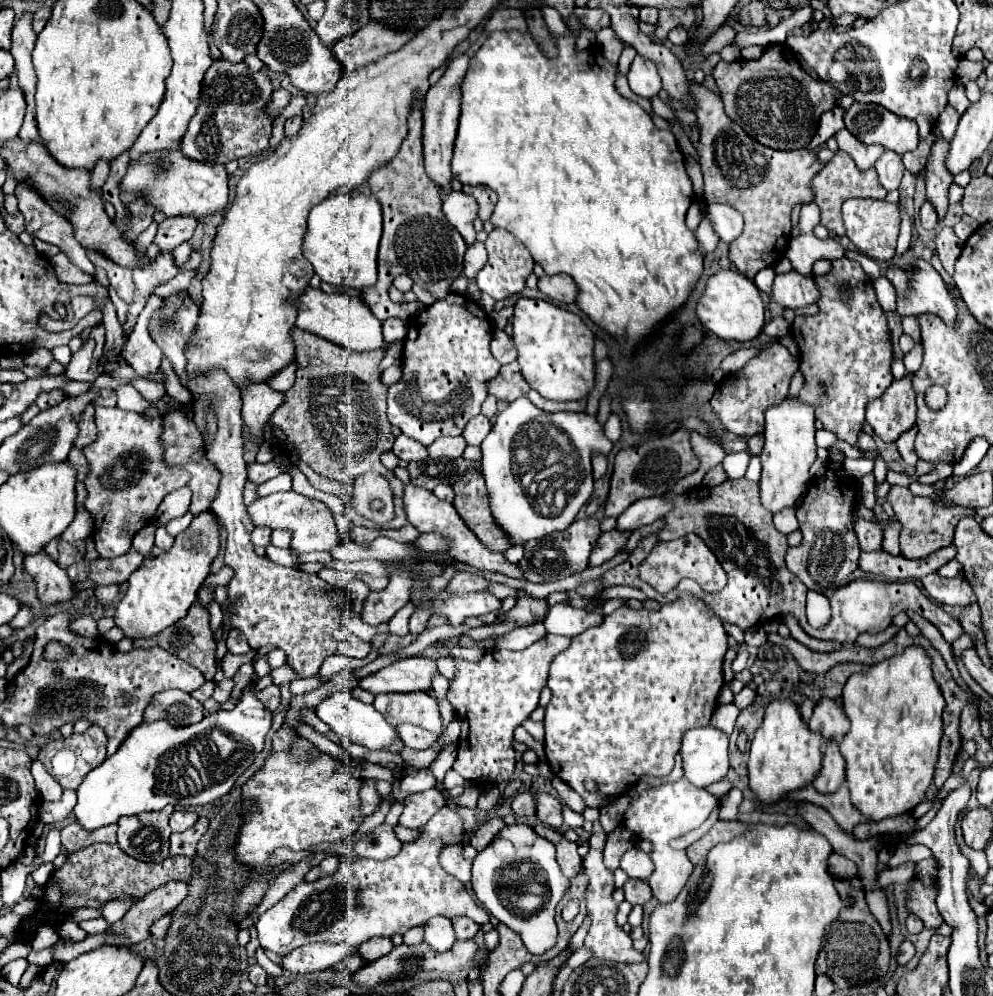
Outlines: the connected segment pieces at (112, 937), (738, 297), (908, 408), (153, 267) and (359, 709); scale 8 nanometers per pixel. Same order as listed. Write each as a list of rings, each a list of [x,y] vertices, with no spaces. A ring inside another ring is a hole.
[[[168,882],[166,886],[152,890],[150,896],[134,902],[122,920],[106,928],[104,944],[128,948],[136,942],[146,940],[152,922],[156,922],[166,914],[172,914],[174,908],[186,898],[186,894],[188,886],[182,882]]]
[[[722,270],[708,278],[708,286],[696,306],[696,314],[708,332],[722,340],[750,342],[758,338],[764,326],[764,302],[758,286],[736,270]]]
[[[912,374],[894,380],[890,388],[866,408],[866,422],[884,442],[894,442],[916,422],[916,400],[912,390]]]
[[[160,252],[158,258],[152,260],[148,266],[134,270],[134,286],[136,288],[134,288],[134,300],[128,306],[126,322],[122,326],[124,342],[132,334],[134,326],[136,326],[136,320],[138,320],[142,308],[146,306],[146,300],[154,294],[154,288],[160,286],[160,284],[166,284],[176,274],[178,274],[178,266],[176,266],[176,260],[174,260],[172,252]]]
[[[336,692],[328,698],[324,698],[316,708],[314,708],[316,716],[328,724],[328,728],[332,732],[336,732],[344,742],[354,742],[354,744],[362,744],[370,750],[386,750],[394,738],[396,738],[396,732],[394,728],[384,720],[384,716],[370,704],[364,704],[360,702],[358,698],[350,696],[350,692]]]

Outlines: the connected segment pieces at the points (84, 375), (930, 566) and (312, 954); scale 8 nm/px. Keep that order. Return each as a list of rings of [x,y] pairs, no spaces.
[[[104,324],[92,328],[86,344],[72,354],[72,360],[66,366],[64,376],[68,380],[96,380],[104,374],[102,370],[102,348],[104,348]]]
[[[948,546],[930,556],[918,560],[906,559],[901,555],[892,556],[882,551],[862,551],[858,566],[866,574],[882,576],[886,580],[918,580],[926,574],[936,572],[940,566],[950,562],[956,556],[956,548]]]
[[[306,944],[284,956],[280,966],[290,970],[292,974],[320,972],[332,968],[334,964],[342,962],[348,956],[350,950],[342,944]]]

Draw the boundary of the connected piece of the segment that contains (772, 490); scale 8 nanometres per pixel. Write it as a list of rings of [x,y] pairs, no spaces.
[[[784,400],[782,404],[766,410],[766,444],[762,450],[762,478],[760,478],[760,500],[772,514],[784,508],[798,508],[806,488],[810,486],[810,466],[816,460],[814,444],[814,408],[796,400]]]

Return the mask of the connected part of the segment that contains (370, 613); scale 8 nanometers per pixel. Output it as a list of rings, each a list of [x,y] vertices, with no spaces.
[[[392,576],[390,584],[380,592],[370,592],[364,598],[362,620],[370,626],[390,622],[392,616],[410,600],[410,576]]]

